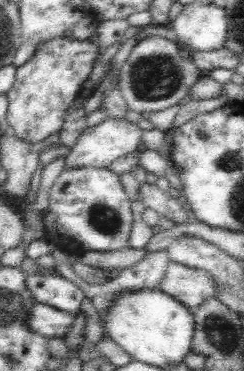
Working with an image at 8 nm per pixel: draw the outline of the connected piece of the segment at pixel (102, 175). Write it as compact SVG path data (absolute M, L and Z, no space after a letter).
M67 167L49 189L46 231L63 235L83 251L119 251L132 248L129 234L133 225L131 202L119 182L119 175L108 168Z

